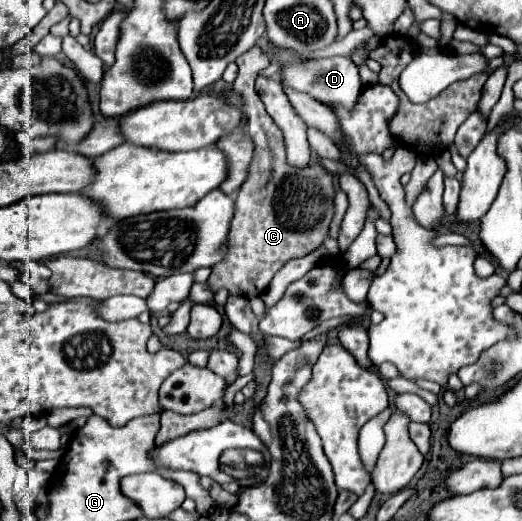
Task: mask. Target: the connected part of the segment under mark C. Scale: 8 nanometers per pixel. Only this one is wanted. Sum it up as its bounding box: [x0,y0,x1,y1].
[209,46,333,296]

